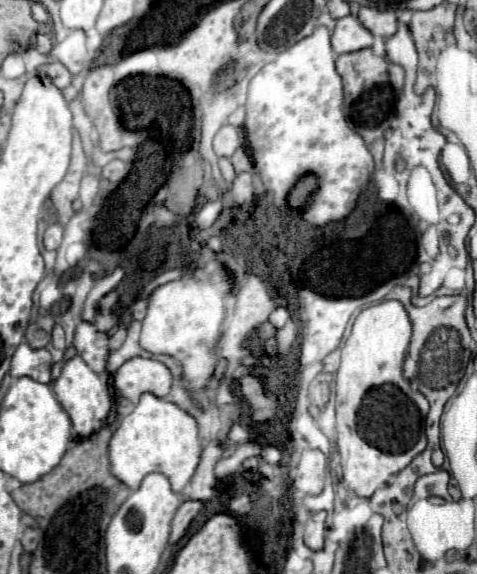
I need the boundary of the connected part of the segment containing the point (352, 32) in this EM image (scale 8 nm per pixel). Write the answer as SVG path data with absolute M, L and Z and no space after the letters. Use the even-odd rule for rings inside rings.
M346 16L336 20L336 28L332 32L332 50L336 54L370 48L372 42L374 42L374 36L358 22L358 18Z

